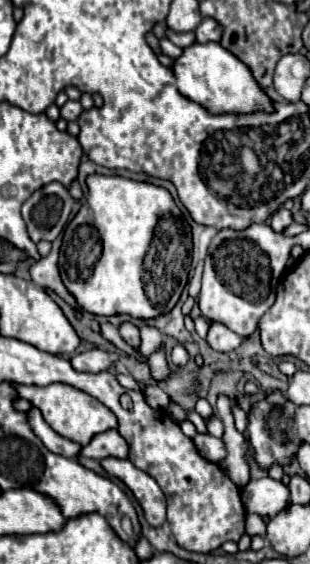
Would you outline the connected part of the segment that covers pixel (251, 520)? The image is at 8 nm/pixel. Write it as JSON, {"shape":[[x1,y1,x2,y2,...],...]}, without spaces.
{"shape":[[248,515,246,517,246,533,250,537,254,537,254,535,262,535,264,537,266,535,266,525,264,525,260,515]]}

